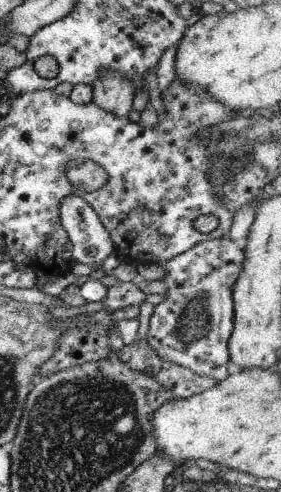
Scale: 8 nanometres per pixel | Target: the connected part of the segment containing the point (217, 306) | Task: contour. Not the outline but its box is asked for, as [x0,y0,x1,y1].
[146,235,243,381]

